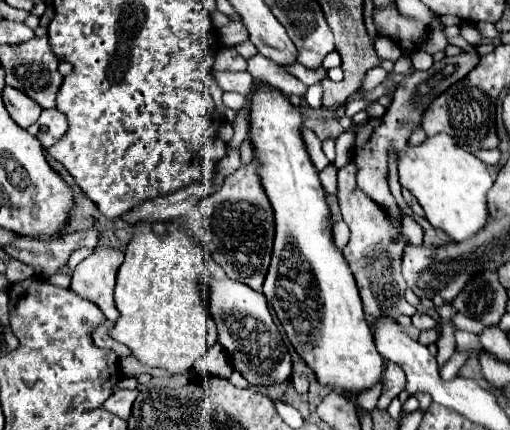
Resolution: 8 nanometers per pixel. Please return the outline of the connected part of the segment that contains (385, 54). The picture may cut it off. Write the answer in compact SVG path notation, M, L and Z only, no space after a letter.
M377 38L377 40L375 40L375 48L377 48L377 54L379 54L383 60L397 62L397 60L401 58L401 48L399 48L393 40L381 40L381 38Z

